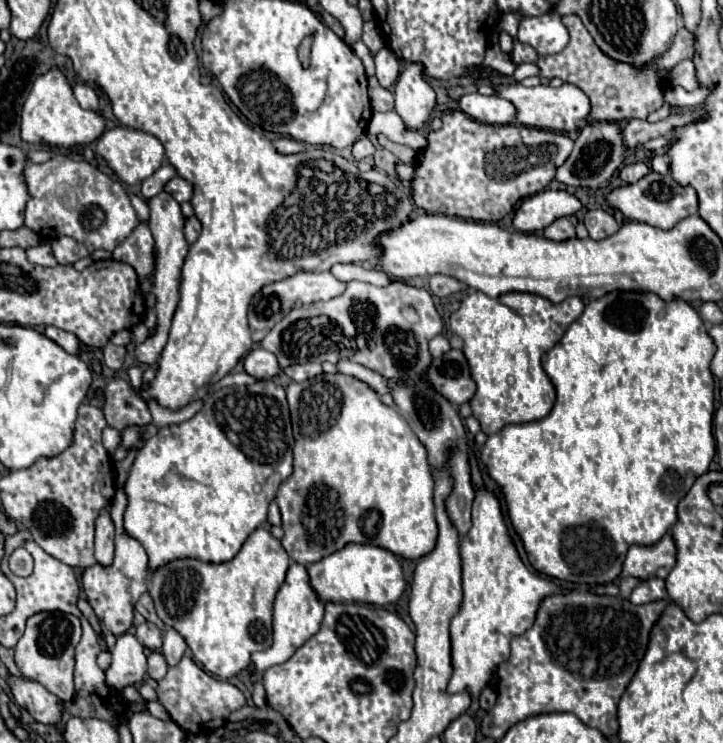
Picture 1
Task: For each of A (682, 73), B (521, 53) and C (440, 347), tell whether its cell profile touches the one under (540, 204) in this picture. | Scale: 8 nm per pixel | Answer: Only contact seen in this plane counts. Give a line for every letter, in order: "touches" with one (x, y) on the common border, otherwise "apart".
A: apart
B: apart
C: apart

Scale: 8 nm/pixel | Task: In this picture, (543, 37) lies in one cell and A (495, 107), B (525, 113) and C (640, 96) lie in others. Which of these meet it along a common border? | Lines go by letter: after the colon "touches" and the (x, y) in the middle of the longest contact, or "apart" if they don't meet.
A: apart
B: apart
C: touches (565, 45)

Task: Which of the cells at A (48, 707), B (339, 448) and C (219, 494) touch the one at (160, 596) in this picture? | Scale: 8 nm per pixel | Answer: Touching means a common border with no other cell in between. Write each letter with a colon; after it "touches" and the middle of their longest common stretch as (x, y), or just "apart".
A: apart
B: touches (285, 551)
C: touches (206, 560)

